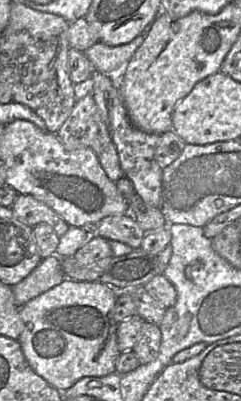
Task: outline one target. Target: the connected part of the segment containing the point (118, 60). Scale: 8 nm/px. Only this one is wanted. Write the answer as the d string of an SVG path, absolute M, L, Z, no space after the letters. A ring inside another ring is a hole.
M146 33L135 37L127 44L109 46L102 42L97 42L84 51L85 56L89 59L94 70L106 75L113 75L117 72L124 71L127 63L143 43Z

